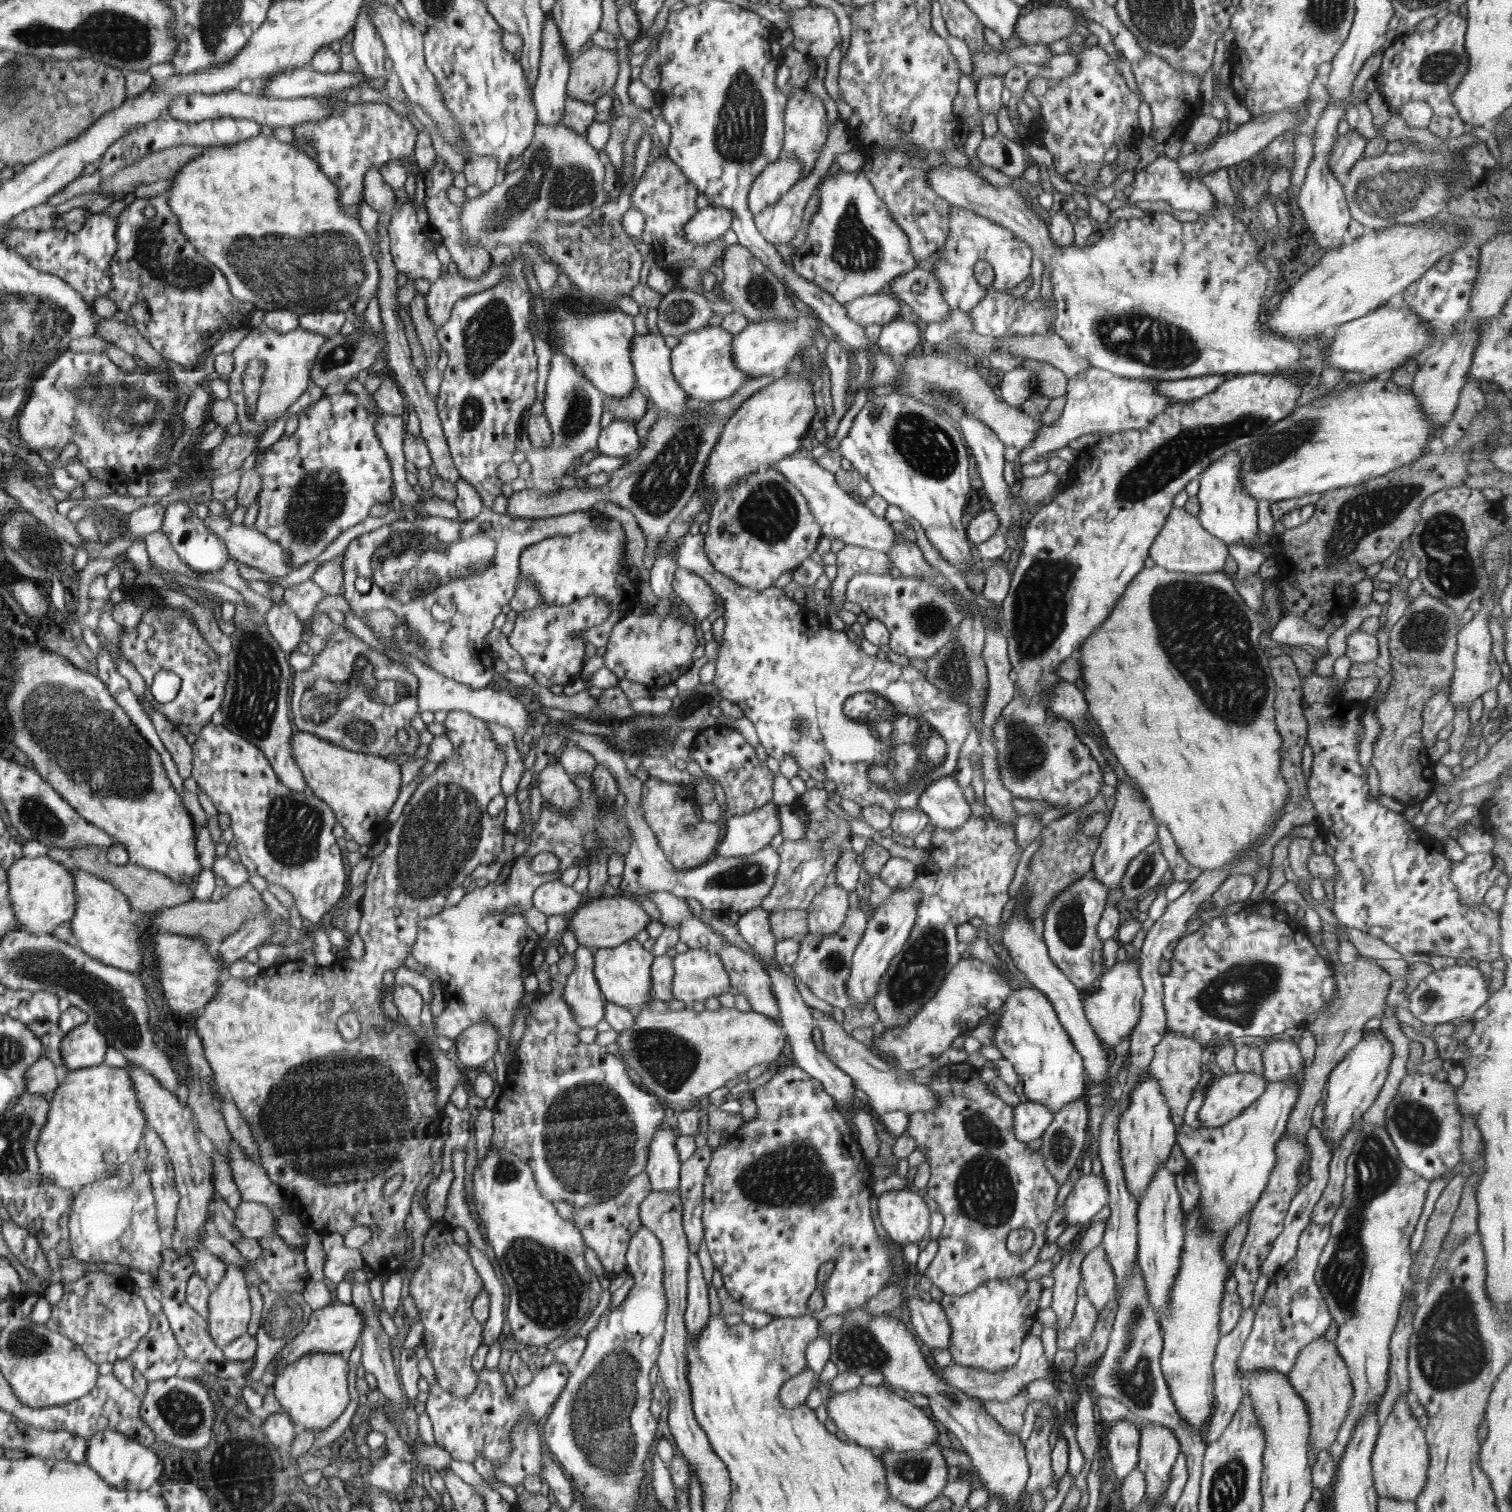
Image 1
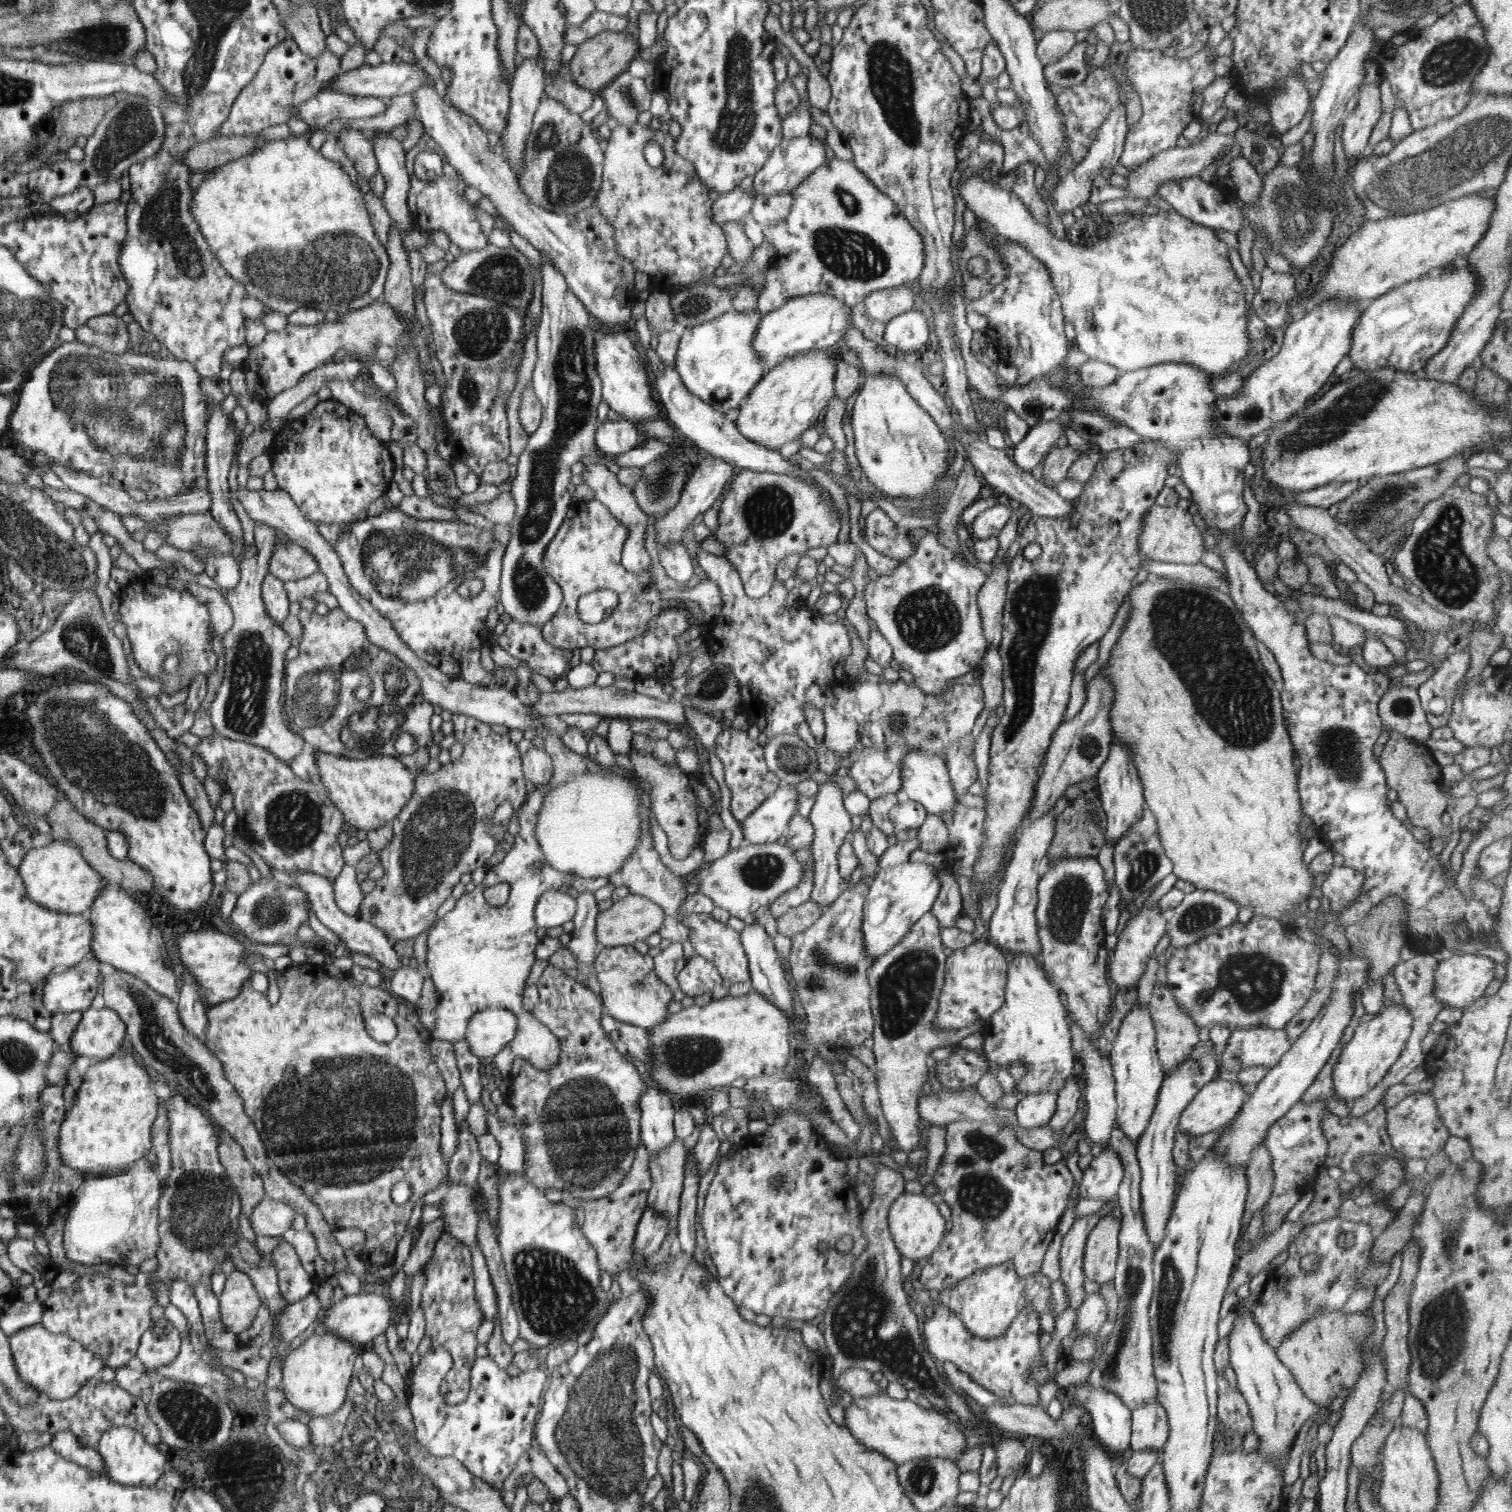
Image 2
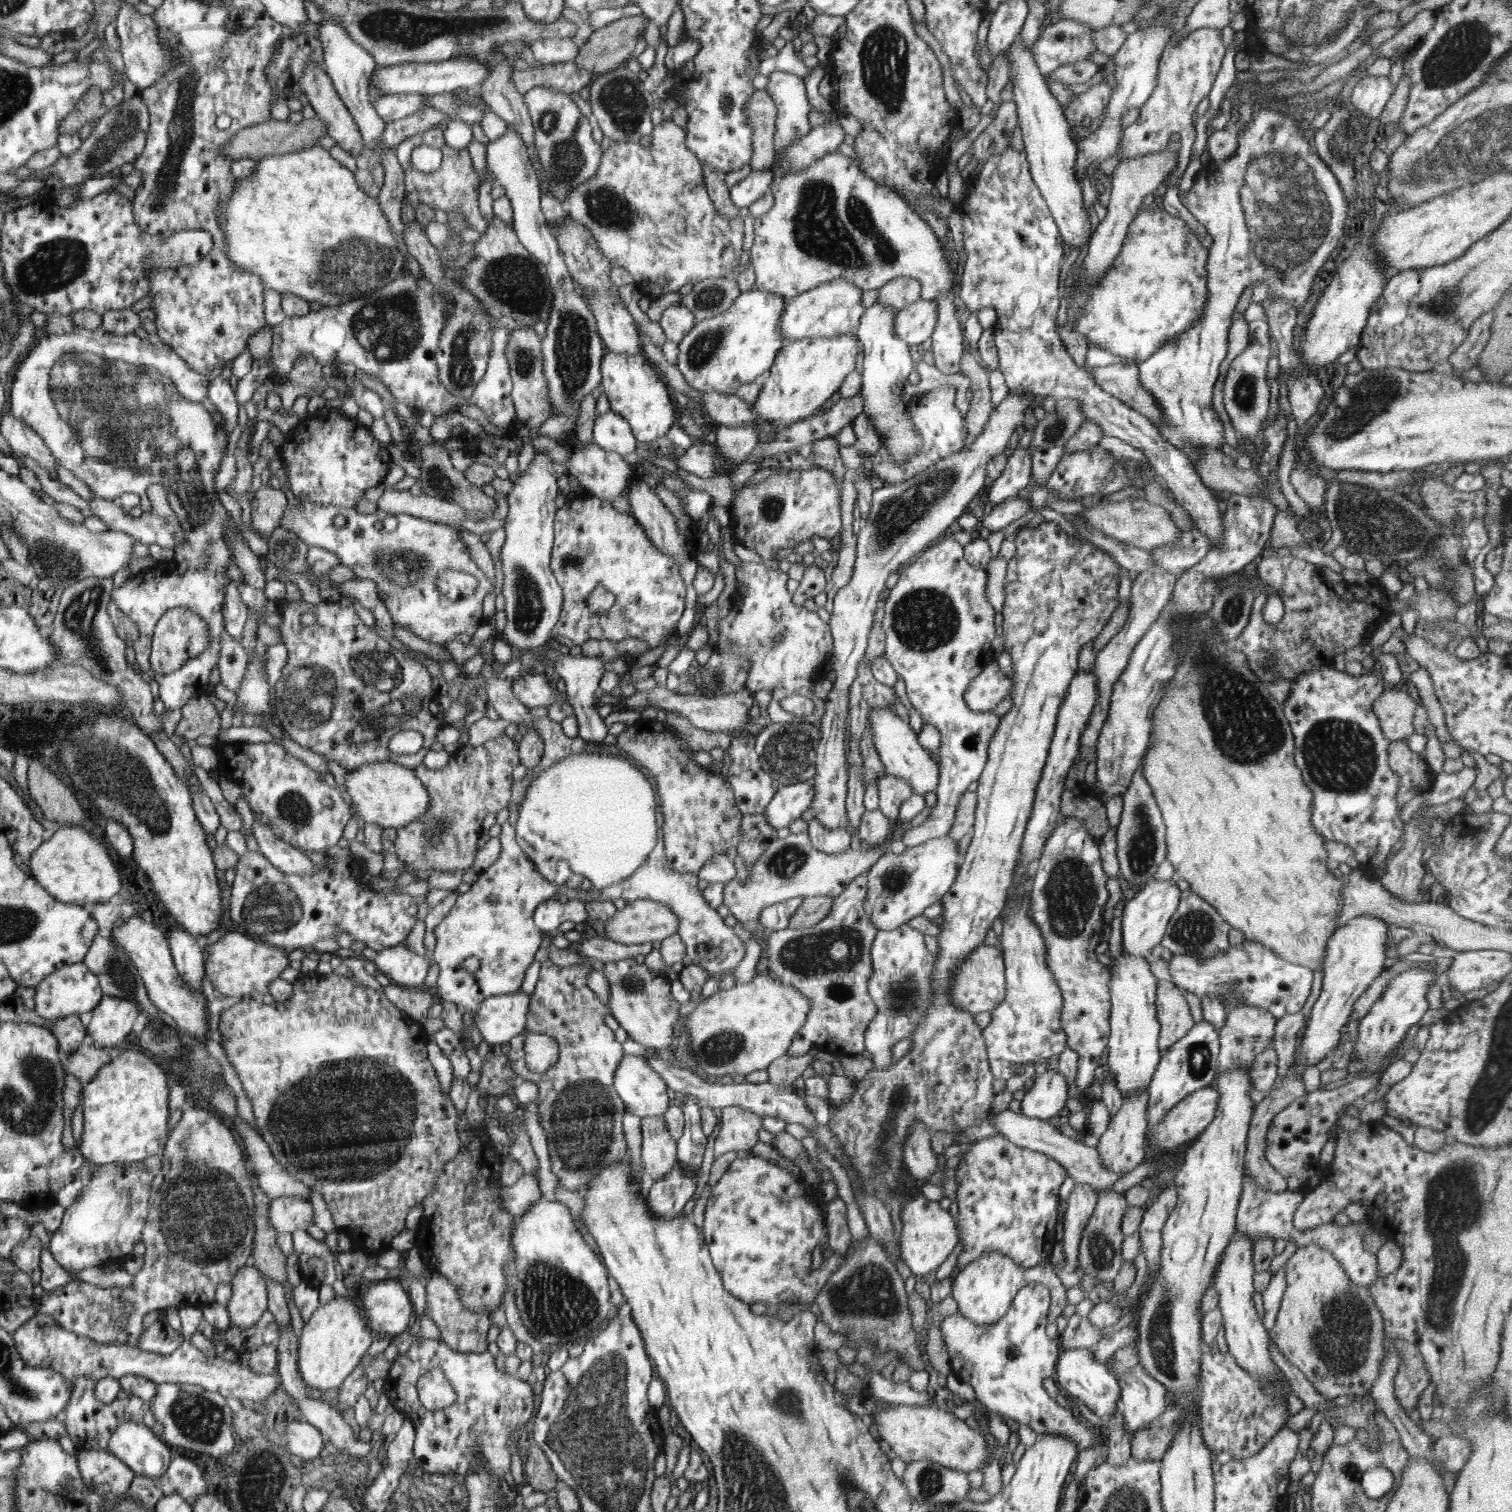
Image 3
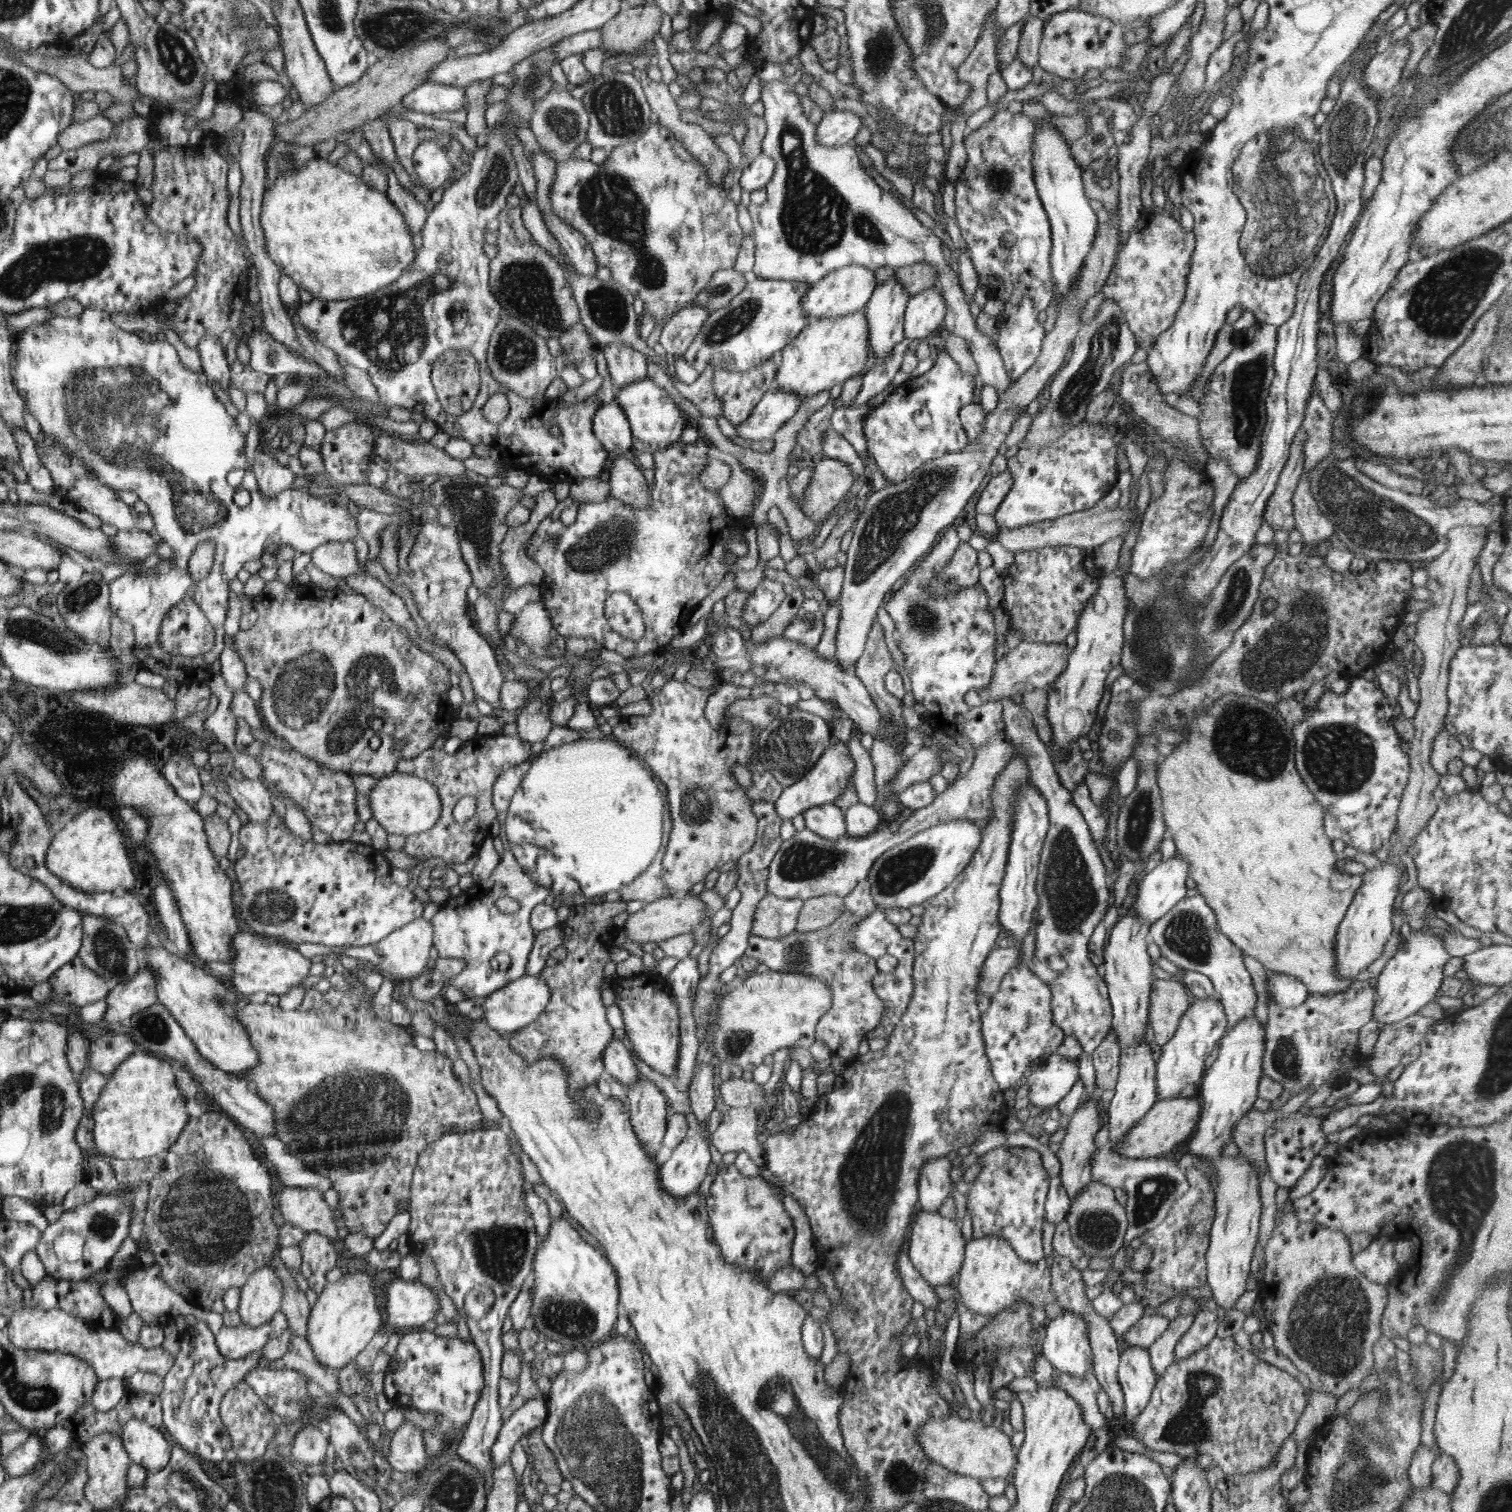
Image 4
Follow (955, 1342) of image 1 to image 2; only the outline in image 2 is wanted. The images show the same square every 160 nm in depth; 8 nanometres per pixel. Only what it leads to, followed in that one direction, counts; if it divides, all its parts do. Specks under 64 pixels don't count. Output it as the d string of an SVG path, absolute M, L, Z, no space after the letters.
M1008 1260L994 1268L984 1268L968 1276L966 1280L960 1280L956 1286L940 1291L939 1300L958 1316L972 1336L990 1340L1004 1336L1007 1328L1022 1310L1032 1310L1036 1313L1049 1311L1050 1286L1051 1281L1040 1272L1018 1276L1012 1260Z

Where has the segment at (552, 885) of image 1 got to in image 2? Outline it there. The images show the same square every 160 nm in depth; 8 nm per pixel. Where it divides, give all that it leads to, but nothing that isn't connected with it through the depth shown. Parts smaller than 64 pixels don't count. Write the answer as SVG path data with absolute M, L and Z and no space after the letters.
M550 889L537 903L537 923L540 928L556 928L570 922L577 914L577 899L572 898L566 889Z

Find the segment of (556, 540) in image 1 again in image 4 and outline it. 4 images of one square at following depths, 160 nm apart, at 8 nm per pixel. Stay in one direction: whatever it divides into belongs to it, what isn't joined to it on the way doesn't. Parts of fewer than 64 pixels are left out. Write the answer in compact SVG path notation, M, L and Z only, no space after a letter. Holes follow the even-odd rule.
M703 436L695 444L679 441L670 445L664 452L654 453L654 482L649 485L652 498L649 507L635 509L611 494L602 502L580 502L576 521L565 526L560 521L560 513L574 500L566 495L551 514L542 520L531 537L527 556L544 570L544 598L549 604L549 612L554 612L554 630L565 638L588 637L622 656L638 657L650 652L658 653L668 647L674 636L678 636L687 626L688 619L698 605L720 584L728 572L725 558L732 552L728 541L735 534L743 533L744 521L751 516L735 518L723 503L721 494L708 490L698 477L705 469L710 443ZM560 536L558 543L552 545L550 537ZM622 592L638 606L643 623L644 636L639 641L621 640L616 631L607 623L605 601L610 594Z

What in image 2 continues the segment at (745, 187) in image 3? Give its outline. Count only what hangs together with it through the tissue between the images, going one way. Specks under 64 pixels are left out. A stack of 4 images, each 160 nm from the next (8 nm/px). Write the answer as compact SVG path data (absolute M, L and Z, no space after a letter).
M738 186L736 190L721 194L714 201L713 219L722 226L728 221L740 221L751 212L755 198L752 192L748 192Z

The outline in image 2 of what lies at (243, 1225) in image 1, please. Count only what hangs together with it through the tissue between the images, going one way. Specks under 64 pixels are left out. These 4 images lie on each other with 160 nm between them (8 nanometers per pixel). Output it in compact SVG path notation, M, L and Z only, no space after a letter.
M263 1198L253 1210L250 1226L257 1236L280 1236L292 1229L295 1209L284 1201Z

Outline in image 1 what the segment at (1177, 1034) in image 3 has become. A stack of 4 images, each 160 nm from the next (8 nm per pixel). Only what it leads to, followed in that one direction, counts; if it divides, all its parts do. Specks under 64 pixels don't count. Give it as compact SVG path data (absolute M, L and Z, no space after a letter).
M1166 1030L1164 1036L1154 1047L1154 1056L1149 1064L1152 1078L1158 1082L1166 1102L1170 1107L1171 1119L1175 1125L1183 1124L1186 1105L1190 1102L1193 1088L1200 1083L1202 1078L1202 1061L1204 1048L1196 1040L1190 1037L1175 1035L1174 1031Z

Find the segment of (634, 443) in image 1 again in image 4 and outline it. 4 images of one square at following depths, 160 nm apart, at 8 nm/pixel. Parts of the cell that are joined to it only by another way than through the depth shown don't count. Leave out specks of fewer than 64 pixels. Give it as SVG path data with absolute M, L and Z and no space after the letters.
M616 399L596 409L593 431L602 447L611 454L627 455L632 451L631 426Z

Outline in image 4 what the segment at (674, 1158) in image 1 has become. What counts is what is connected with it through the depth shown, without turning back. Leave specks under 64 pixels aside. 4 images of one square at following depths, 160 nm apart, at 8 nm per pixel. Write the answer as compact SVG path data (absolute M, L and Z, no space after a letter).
M615 1038L604 1047L602 1062L603 1069L627 1089L640 1082L642 1074L634 1066L631 1052L626 1049L622 1041Z

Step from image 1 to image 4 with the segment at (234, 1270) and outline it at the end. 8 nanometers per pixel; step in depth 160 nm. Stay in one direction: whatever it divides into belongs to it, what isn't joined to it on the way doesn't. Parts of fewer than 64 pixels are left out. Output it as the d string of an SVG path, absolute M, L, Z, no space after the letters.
M268 1266L258 1269L241 1289L238 1314L244 1325L258 1328L266 1324L284 1303L284 1286Z

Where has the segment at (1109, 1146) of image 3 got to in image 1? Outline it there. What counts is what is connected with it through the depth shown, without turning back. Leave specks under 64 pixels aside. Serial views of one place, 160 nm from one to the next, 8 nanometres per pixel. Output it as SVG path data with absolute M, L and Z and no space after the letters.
M1081 1174L1064 1203L1069 1225L1089 1226L1090 1220L1108 1206L1108 1199L1109 1186L1105 1176Z

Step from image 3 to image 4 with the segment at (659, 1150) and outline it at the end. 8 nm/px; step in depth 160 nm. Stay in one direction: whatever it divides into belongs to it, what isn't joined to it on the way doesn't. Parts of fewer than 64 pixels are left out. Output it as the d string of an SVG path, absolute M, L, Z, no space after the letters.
M643 1075L638 1084L628 1089L627 1100L634 1132L655 1159L666 1132L667 1117L671 1113L668 1100L658 1086Z

